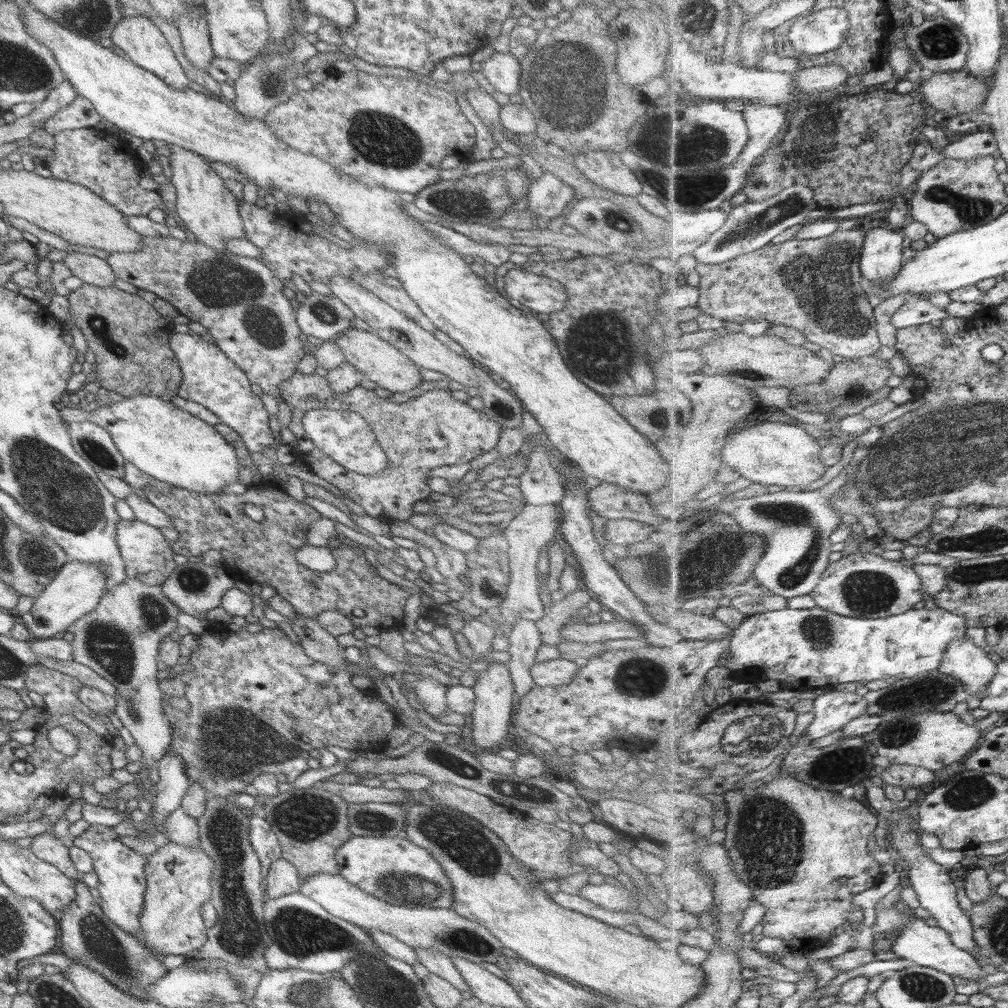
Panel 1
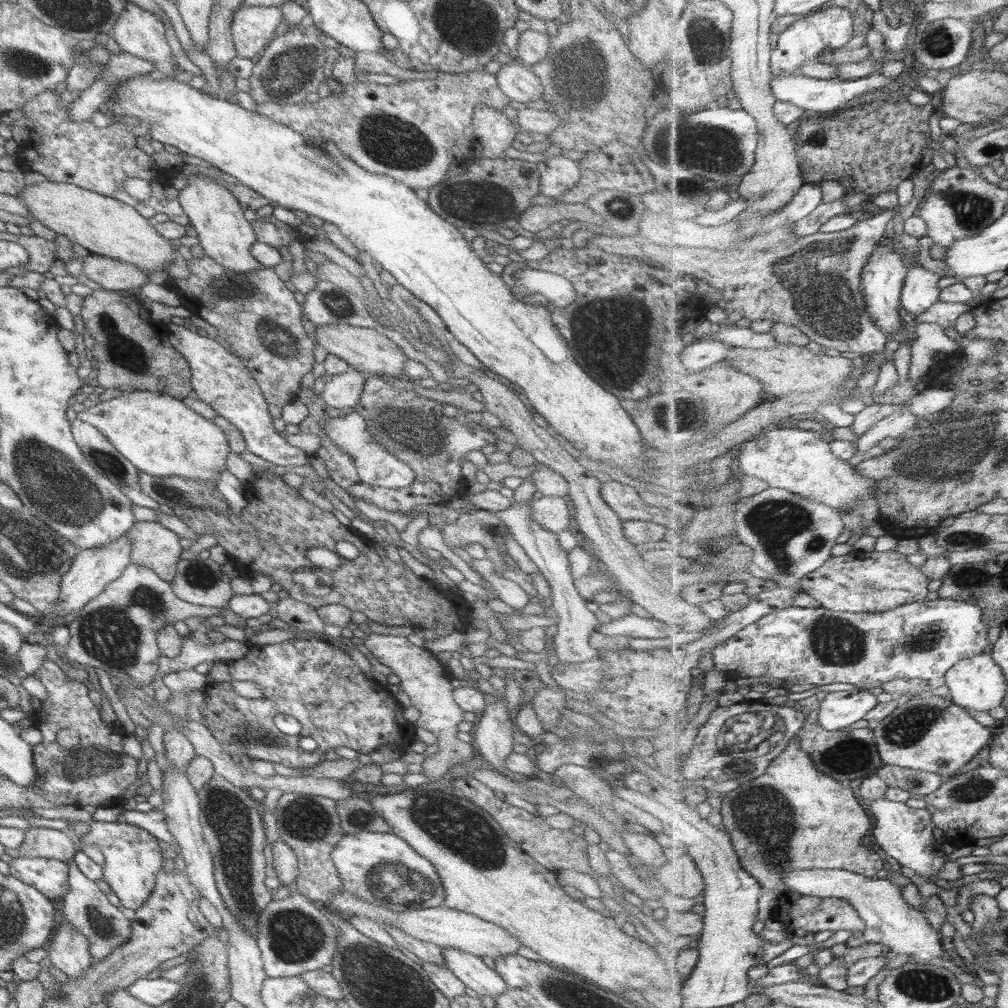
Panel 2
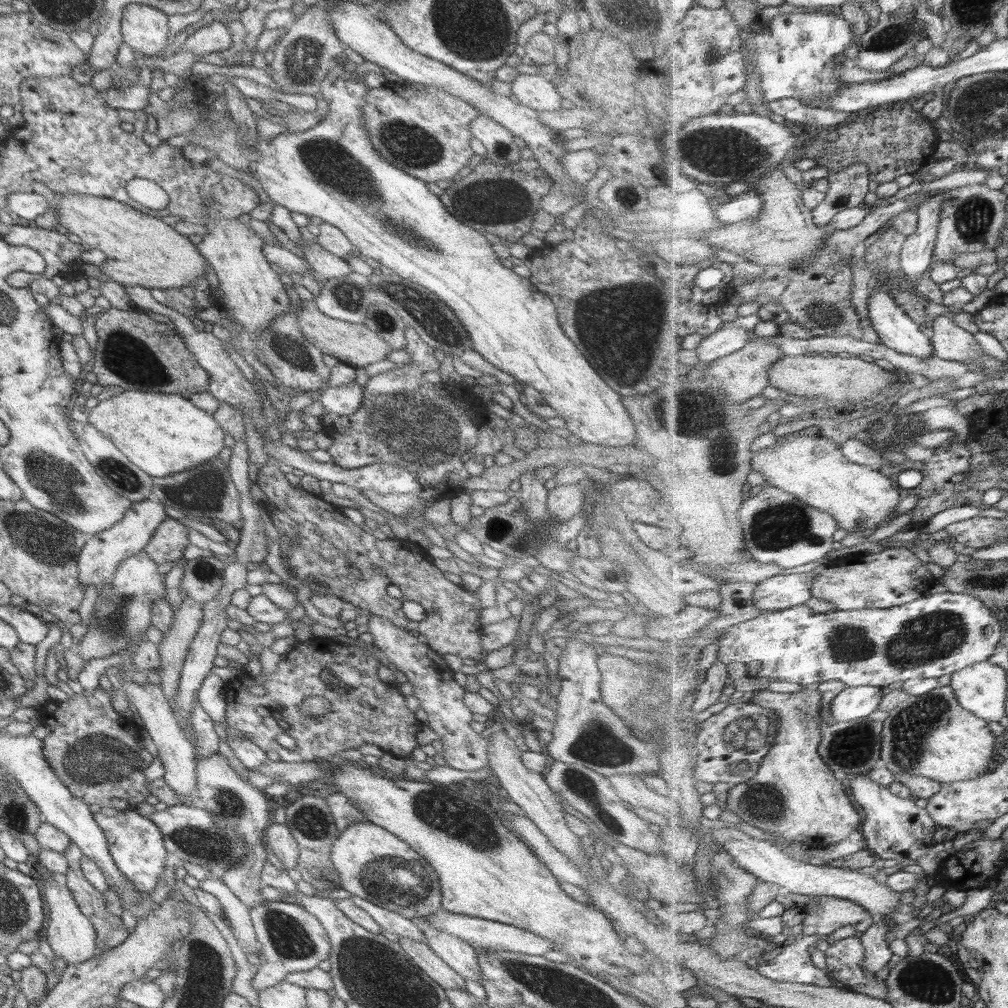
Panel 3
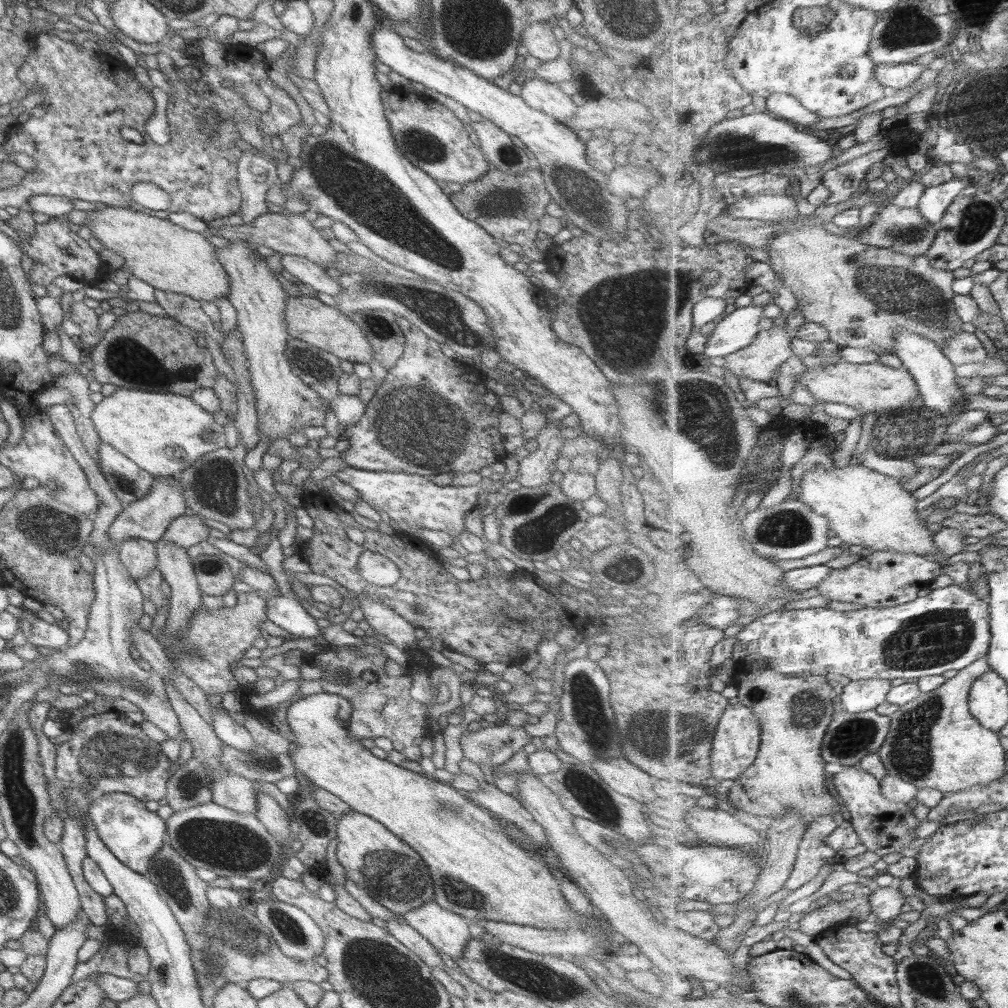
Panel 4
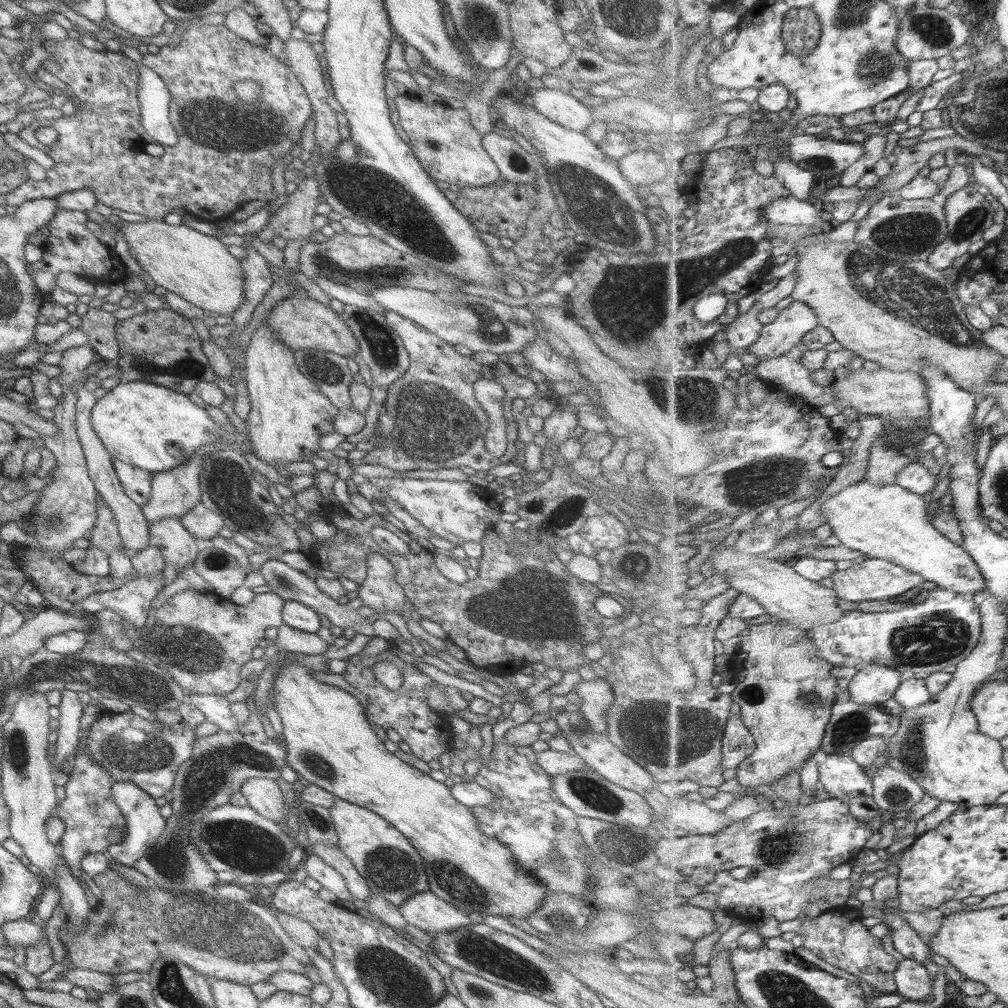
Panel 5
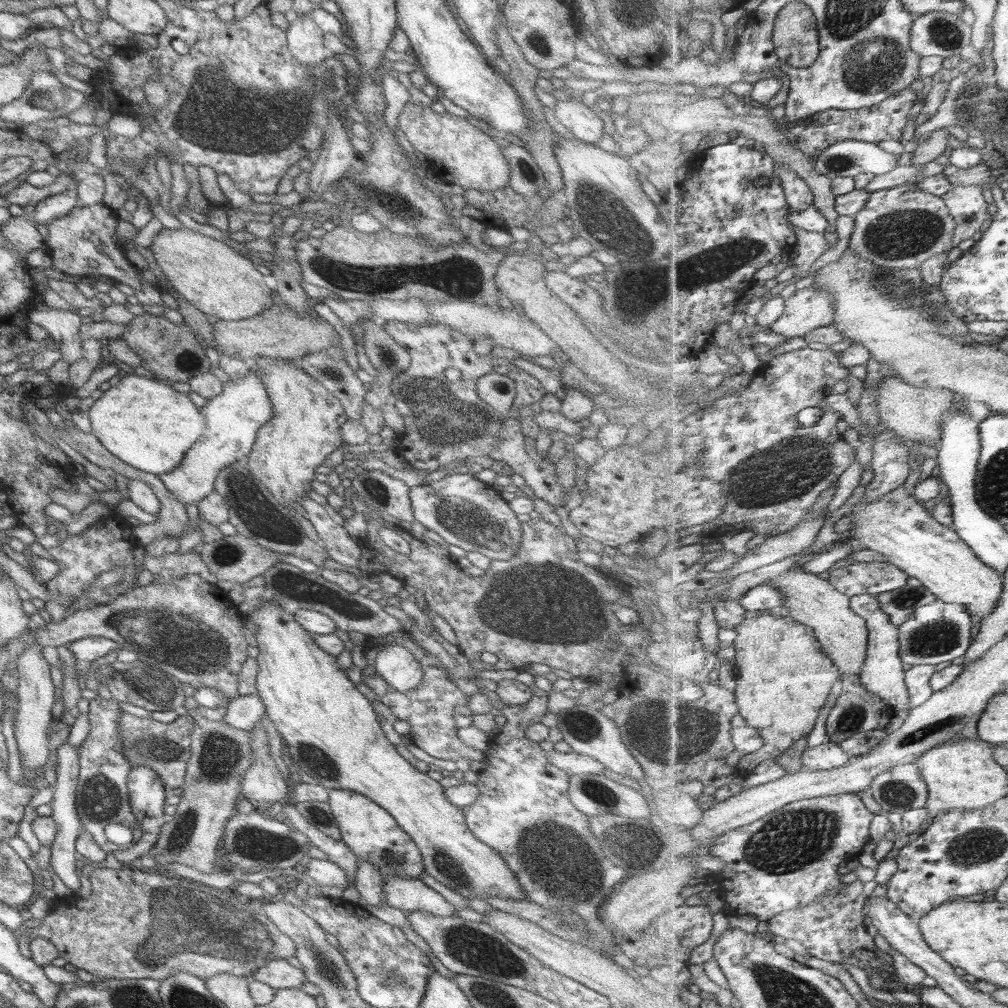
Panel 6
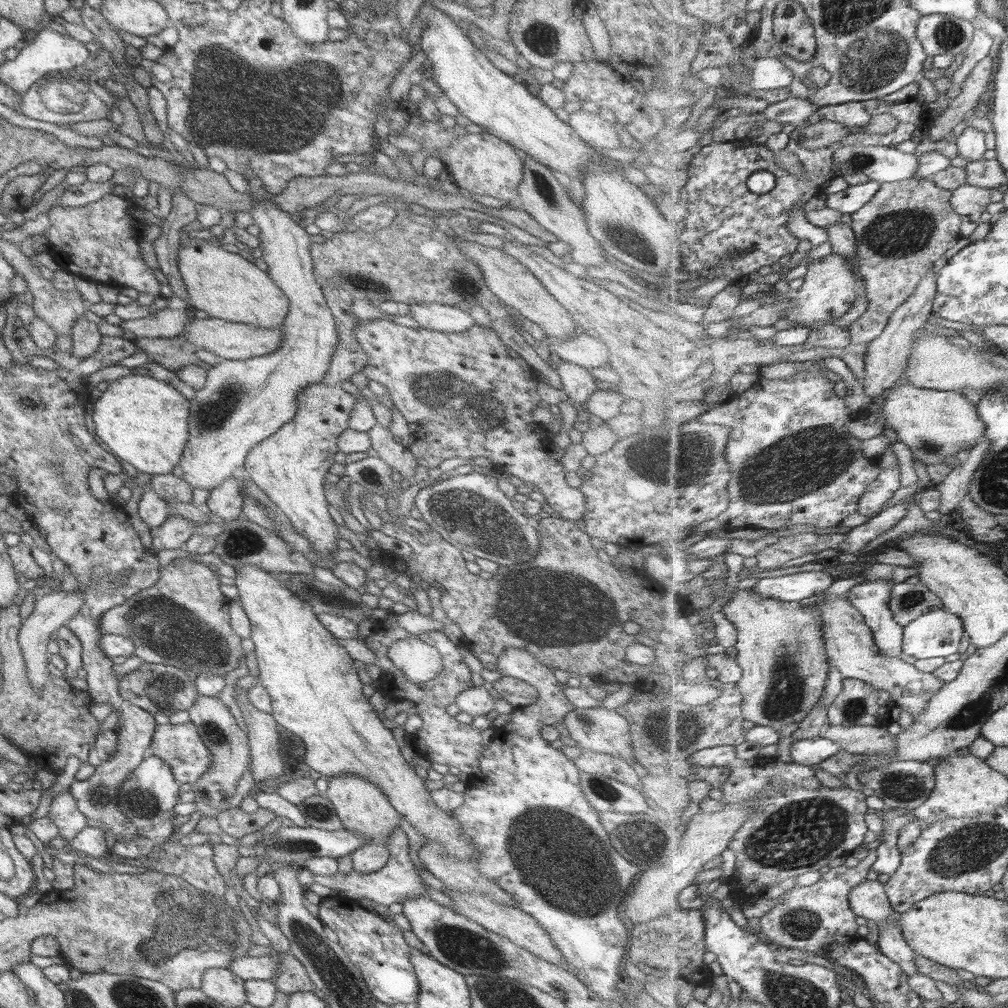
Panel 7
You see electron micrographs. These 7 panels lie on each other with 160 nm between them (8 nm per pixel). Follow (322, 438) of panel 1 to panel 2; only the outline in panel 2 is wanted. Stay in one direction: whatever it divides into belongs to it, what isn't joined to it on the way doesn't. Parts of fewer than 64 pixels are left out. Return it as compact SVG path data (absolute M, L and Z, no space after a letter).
M355 411L345 416L330 418L327 422L324 422L322 431L333 446L337 446L341 452L345 452L351 458L360 484L367 483L374 487L397 489L413 483L414 474L410 468L397 461L380 445L373 442L369 432L367 432L365 420Z

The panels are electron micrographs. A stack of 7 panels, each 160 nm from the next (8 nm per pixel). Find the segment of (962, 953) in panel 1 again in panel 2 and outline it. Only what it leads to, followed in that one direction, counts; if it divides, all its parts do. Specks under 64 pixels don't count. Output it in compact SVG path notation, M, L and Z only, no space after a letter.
M795 869L783 876L784 884L805 896L819 898L842 898L852 904L863 918L866 930L859 935L865 943L885 944L897 956L920 957L923 960L942 958L945 950L941 946L939 931L935 930L918 908L905 902L899 885L877 877L854 873L841 869Z

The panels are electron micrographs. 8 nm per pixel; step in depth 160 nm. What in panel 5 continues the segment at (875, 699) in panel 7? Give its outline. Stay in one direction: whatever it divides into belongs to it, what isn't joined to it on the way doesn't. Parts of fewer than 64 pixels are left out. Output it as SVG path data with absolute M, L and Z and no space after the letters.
M848 666L834 667L834 677L838 678L840 690L837 692L835 704L832 708L832 717L826 728L826 736L822 744L822 750L829 753L847 753L860 741L873 736L883 736L889 740L899 733L901 718L899 715L887 714L881 707L870 704L859 704L853 700L849 685L858 673L856 668Z

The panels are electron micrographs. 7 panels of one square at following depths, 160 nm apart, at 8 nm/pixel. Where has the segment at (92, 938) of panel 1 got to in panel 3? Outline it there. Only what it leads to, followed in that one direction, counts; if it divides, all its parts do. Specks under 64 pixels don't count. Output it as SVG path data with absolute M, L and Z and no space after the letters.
M69 842L62 852L66 860L66 871L64 872L65 886L71 893L75 904L87 917L89 924L95 930L95 948L99 954L103 950L118 946L128 936L121 919L109 913L103 893L95 890L82 875L79 861L82 852Z

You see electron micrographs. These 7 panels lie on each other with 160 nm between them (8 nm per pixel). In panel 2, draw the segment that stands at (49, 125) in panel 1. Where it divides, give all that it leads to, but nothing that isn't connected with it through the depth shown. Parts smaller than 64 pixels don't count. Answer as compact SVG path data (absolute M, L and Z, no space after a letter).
M125 52L112 54L107 64L102 68L102 73L79 93L79 97L70 100L66 106L69 120L73 120L73 122L91 120L93 112L105 106L107 99L114 93L118 84L125 82L132 76L148 74L154 69L151 62L135 58L131 54L125 54Z

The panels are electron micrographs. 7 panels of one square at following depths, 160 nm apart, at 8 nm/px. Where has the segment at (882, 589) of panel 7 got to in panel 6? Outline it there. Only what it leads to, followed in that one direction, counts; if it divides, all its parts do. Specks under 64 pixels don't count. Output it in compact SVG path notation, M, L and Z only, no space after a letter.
M859 594L850 598L850 606L868 623L868 656L859 674L867 690L884 698L884 701L896 712L907 711L911 704L911 695L906 685L906 671L900 655L900 630L890 616L881 609L877 595Z

